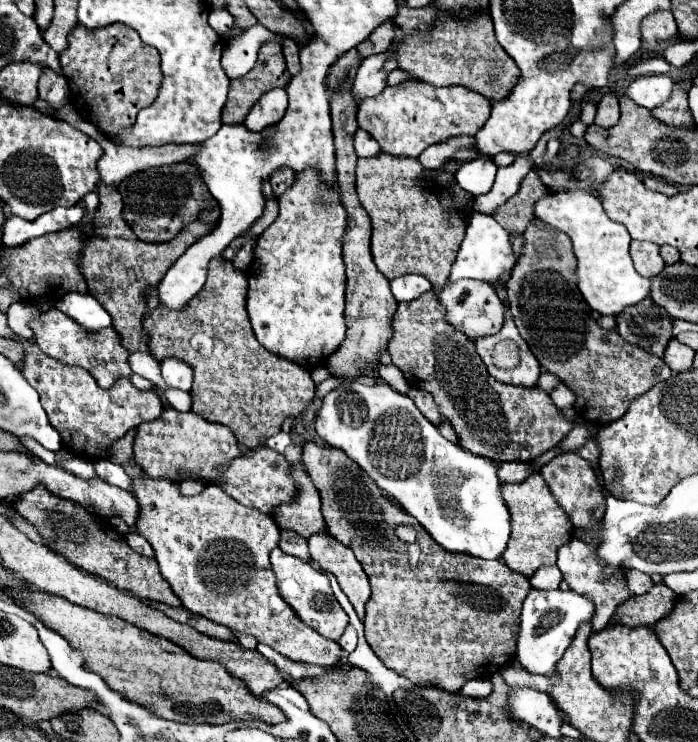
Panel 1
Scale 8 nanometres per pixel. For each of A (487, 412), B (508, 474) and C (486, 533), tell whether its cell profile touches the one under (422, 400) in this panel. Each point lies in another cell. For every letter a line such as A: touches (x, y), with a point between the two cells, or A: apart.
A: touches (433, 398)
B: apart
C: touches (421, 411)

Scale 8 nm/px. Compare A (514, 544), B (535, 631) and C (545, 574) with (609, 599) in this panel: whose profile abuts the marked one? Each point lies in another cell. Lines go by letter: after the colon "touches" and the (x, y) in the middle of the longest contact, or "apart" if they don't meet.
A: touches (559, 548)
B: touches (589, 598)
C: touches (559, 570)

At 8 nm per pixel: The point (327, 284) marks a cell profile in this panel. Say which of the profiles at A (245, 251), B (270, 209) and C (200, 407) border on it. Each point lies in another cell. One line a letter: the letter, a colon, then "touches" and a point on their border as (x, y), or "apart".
A: touches (253, 255)
B: touches (275, 217)
C: touches (255, 335)

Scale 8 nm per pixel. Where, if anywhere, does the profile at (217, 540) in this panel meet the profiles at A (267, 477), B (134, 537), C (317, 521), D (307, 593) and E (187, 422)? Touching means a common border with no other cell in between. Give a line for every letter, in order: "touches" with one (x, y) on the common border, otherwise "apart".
A: touches (241, 502)
B: touches (145, 540)
C: touches (275, 522)
D: touches (289, 605)
E: touches (160, 479)

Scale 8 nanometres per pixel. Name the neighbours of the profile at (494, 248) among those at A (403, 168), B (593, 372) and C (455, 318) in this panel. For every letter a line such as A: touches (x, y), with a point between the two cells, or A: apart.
A: touches (459, 247)
B: touches (515, 264)
C: touches (472, 278)

